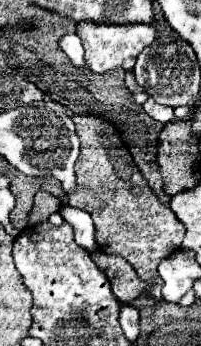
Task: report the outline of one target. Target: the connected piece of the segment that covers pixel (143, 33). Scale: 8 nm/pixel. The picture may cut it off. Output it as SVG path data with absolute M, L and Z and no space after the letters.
M79 22L77 36L83 40L85 48L85 64L93 72L107 72L113 68L131 70L135 66L137 56L143 48L151 46L155 40L155 26L153 24L95 24L95 22Z

